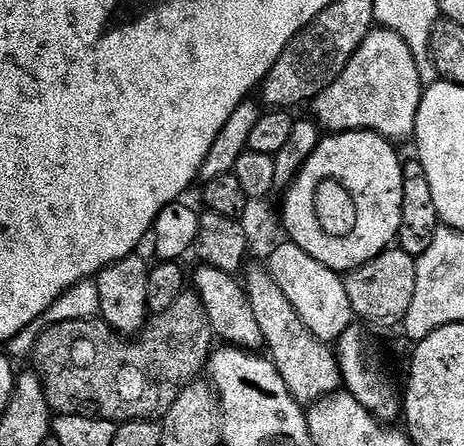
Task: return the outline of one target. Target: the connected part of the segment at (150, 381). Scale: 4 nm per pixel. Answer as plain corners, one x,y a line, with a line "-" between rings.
185,291
173,307
154,314
134,339
116,333
102,319
48,325
37,339
33,362
43,381
45,399
52,414
81,413
85,417
100,417
103,421
116,423
146,421
166,415
169,407
177,403
177,395
198,378
195,377
198,373
204,372
205,362
213,349
211,341
211,325
201,299
193,291

